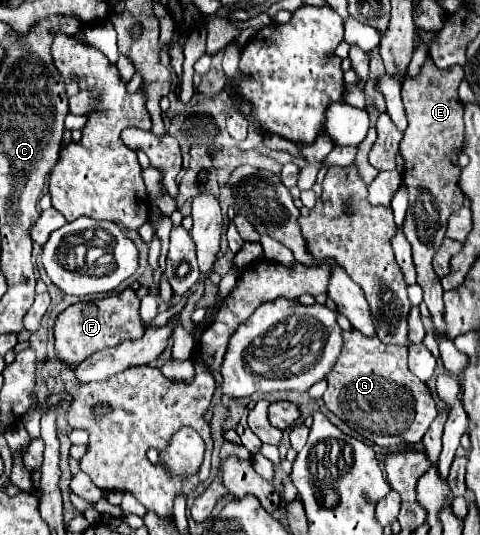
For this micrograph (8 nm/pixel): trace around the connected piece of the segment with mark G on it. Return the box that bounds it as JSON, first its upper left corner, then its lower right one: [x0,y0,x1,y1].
[323,331,437,447]

